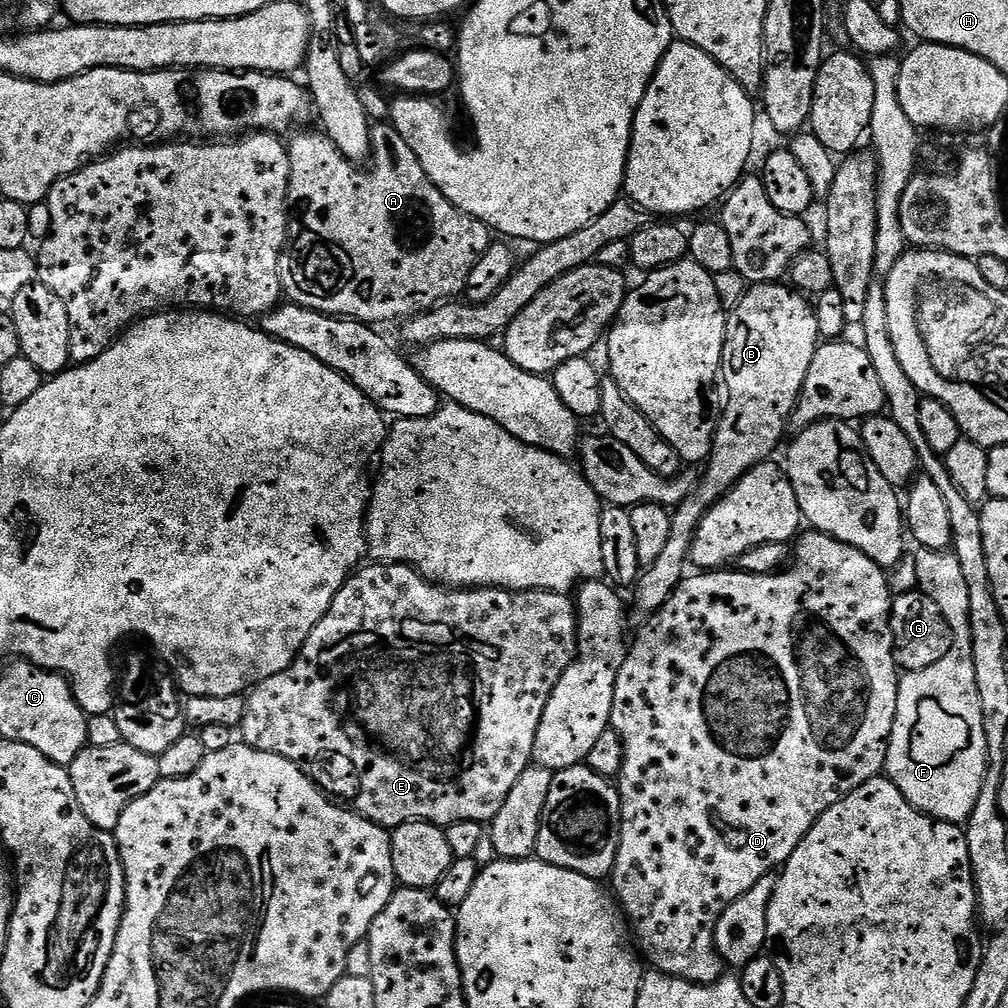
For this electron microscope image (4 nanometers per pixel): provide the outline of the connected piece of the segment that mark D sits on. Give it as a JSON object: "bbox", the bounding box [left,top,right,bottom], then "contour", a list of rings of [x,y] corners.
{"bbox":[610,530,901,984],"contour":[[[808,530],[808,533],[806,532],[795,541],[795,544],[797,544],[796,548],[794,544],[794,555],[791,557],[790,566],[785,567],[781,571],[773,572],[771,576],[767,576],[766,574],[750,574],[749,572],[739,570],[733,570],[733,572],[728,572],[732,570],[704,570],[696,574],[700,576],[685,575],[680,585],[674,590],[672,597],[659,610],[651,613],[645,619],[648,621],[645,622],[644,629],[637,634],[636,641],[633,644],[631,641],[622,662],[622,670],[618,670],[618,682],[614,686],[614,706],[612,707],[612,723],[610,728],[611,731],[619,734],[620,742],[624,745],[624,761],[620,767],[620,775],[618,777],[618,787],[620,790],[620,845],[618,846],[618,854],[616,855],[616,861],[612,867],[610,877],[610,883],[612,883],[613,888],[611,888],[611,891],[614,893],[615,899],[624,913],[631,931],[634,933],[635,943],[638,945],[643,959],[649,965],[652,963],[651,967],[655,971],[665,972],[668,976],[676,976],[679,980],[689,980],[691,984],[712,984],[715,980],[725,975],[726,965],[716,952],[716,923],[721,914],[734,901],[742,898],[742,894],[746,894],[746,890],[750,890],[750,886],[754,886],[761,878],[775,873],[777,869],[787,864],[788,859],[794,854],[794,850],[802,842],[804,835],[814,826],[814,822],[819,816],[826,814],[826,810],[830,810],[832,804],[837,804],[846,794],[858,790],[858,786],[870,782],[870,778],[879,776],[884,772],[884,763],[886,762],[886,754],[888,753],[888,739],[892,733],[894,714],[898,706],[898,686],[900,685],[901,678],[892,643],[892,626],[890,621],[892,618],[894,592],[888,589],[889,573],[885,569],[880,568],[878,562],[874,562],[865,552],[858,550],[854,546],[850,546],[846,542],[836,540],[834,537],[828,536],[825,532],[815,530]]]}

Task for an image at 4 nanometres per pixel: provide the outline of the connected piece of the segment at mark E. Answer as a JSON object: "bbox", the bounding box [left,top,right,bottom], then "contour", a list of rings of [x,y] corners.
{"bbox":[239,564,580,830],"contour":[[[366,564],[357,567],[340,587],[330,610],[300,647],[296,661],[282,674],[266,678],[247,693],[239,735],[244,735],[241,736],[243,743],[254,750],[278,754],[294,762],[320,787],[321,792],[343,802],[359,816],[382,828],[391,830],[415,820],[441,826],[471,820],[490,822],[498,810],[502,810],[502,802],[506,802],[510,790],[514,790],[514,782],[518,782],[533,763],[534,738],[546,702],[550,702],[554,686],[558,686],[562,674],[566,674],[576,657],[580,622],[573,597],[547,590],[514,592],[506,588],[453,588],[432,583],[409,564]]]}

